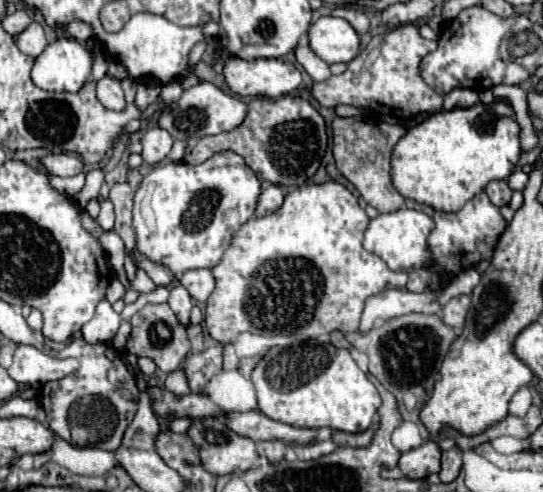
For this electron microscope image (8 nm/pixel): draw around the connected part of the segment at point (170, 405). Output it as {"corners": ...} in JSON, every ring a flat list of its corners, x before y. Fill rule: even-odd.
{"corners":[[149,385,145,391,151,397,155,415,165,421,179,419,179,417,207,417,207,415,223,417,223,411,203,395,189,393,189,395,179,397,167,391,165,387,149,387]]}

